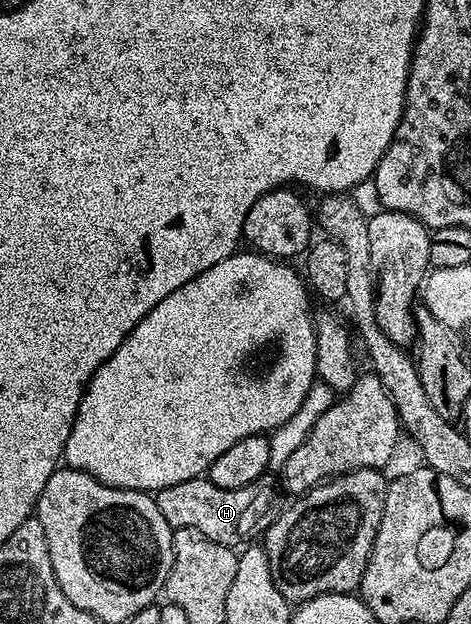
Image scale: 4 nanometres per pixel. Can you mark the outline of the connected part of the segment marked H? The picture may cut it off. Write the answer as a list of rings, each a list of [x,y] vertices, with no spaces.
[[[206,475],[193,477],[184,483],[172,483],[172,487],[157,490],[156,500],[160,507],[160,515],[164,515],[173,530],[200,531],[200,535],[208,535],[212,543],[241,546],[251,540],[249,537],[253,533],[265,534],[284,508],[279,482],[275,478],[273,481],[272,477],[267,475],[259,481],[248,483],[248,487],[235,489],[216,487],[216,483],[212,483]]]

